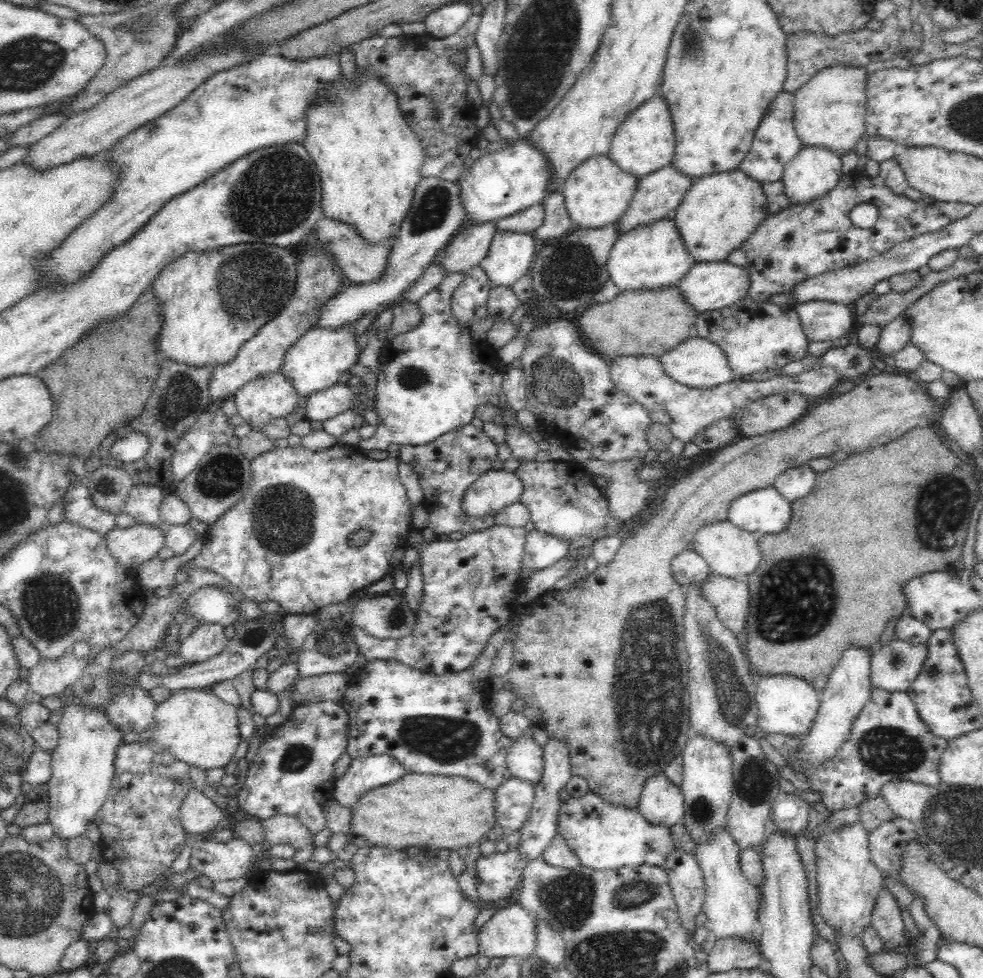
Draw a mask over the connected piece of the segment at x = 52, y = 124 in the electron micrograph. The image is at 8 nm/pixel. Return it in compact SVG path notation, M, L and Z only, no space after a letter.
M70 113L44 115L13 132L9 142L13 146L32 145L41 138L48 136L51 132L54 132L70 116L72 116Z

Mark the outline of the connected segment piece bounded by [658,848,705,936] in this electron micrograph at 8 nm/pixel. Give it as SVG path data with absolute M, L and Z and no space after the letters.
M674 848L658 867L668 875L681 926L693 936L697 930L694 918L701 911L705 896L705 880L697 858L681 848Z

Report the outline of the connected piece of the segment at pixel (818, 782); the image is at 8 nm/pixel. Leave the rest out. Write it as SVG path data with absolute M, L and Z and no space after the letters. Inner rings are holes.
M872 687L869 701L852 724L850 736L829 761L807 776L807 780L814 790L822 792L821 802L832 813L880 797L887 782L910 780L938 785L938 758L947 741L928 731L907 691L888 692Z

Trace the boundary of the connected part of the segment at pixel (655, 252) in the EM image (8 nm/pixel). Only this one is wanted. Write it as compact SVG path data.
M669 217L621 234L610 249L605 267L609 278L621 291L635 291L675 286L694 263L684 247L674 219Z

